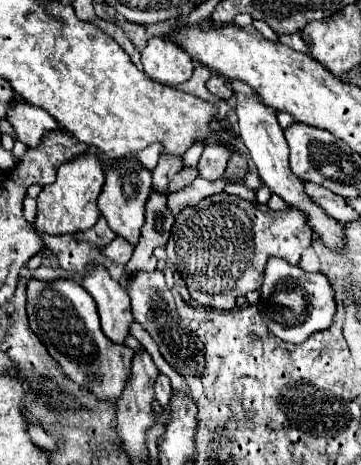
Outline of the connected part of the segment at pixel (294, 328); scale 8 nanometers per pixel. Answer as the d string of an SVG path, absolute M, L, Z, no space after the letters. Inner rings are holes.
M272 259L266 265L266 273L264 273L264 285L260 289L262 293L262 301L264 301L264 309L262 309L262 317L264 323L268 325L268 329L280 337L282 341L288 343L302 343L306 341L312 333L316 331L324 331L332 325L334 321L334 313L336 313L336 301L334 301L334 291L328 283L328 279L322 273L306 273L302 271L298 265L288 265L286 261L280 259ZM282 291L300 291L304 297L304 307L284 307L280 303L276 303L276 293Z

